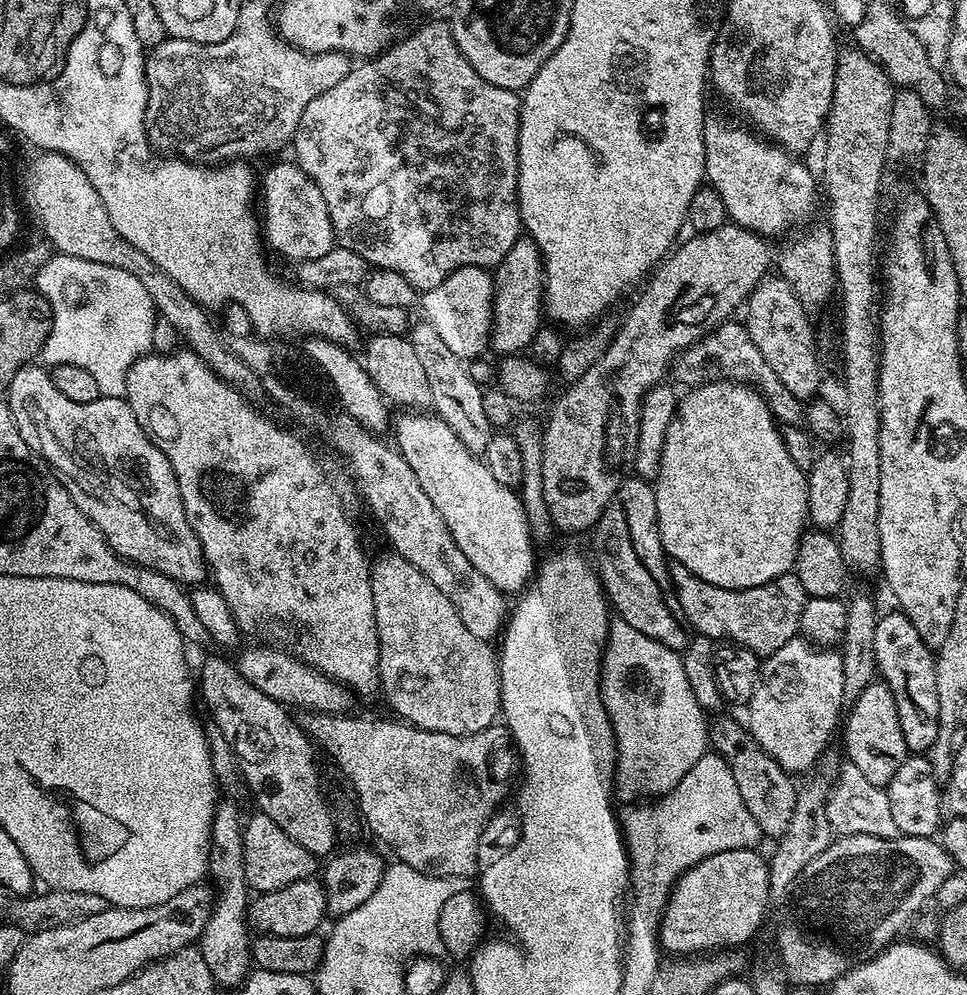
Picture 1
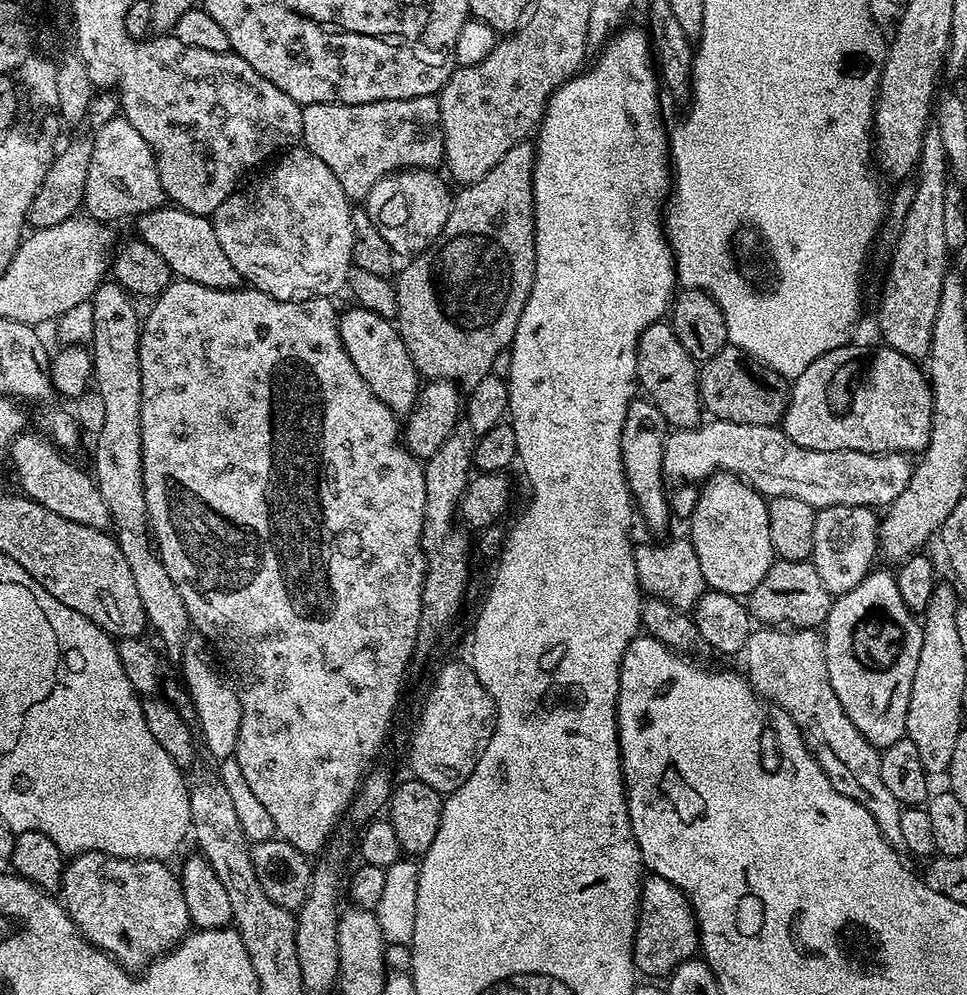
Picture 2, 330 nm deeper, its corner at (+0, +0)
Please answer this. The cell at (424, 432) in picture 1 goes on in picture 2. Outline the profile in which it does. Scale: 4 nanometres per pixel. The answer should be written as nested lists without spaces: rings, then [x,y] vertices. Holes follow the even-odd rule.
[[[352,306],[349,312],[341,311],[339,318],[344,349],[350,354],[350,362],[354,362],[354,370],[362,374],[362,382],[366,382],[366,386],[370,386],[374,395],[397,417],[407,417],[416,404],[422,377],[410,358],[410,350],[406,350],[402,342],[399,327],[359,306]]]

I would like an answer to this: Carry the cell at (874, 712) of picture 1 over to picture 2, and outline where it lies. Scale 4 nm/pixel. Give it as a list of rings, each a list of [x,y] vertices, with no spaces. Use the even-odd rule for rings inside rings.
[[[873,570],[846,594],[835,597],[828,618],[822,625],[826,670],[830,674],[830,686],[846,710],[846,718],[858,726],[858,734],[866,738],[877,750],[905,739],[906,714],[910,706],[910,690],[914,682],[914,670],[918,670],[918,654],[922,654],[924,629],[917,613],[902,602],[898,594],[896,577],[891,571]]]

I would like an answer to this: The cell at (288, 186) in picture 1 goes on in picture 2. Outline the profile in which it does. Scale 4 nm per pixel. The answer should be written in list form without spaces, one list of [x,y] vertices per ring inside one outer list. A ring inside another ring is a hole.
[[[285,151],[272,166],[273,168],[257,184],[250,185],[245,192],[233,192],[226,198],[226,202],[222,202],[222,206],[218,206],[218,210],[212,213],[210,219],[214,226],[214,234],[218,234],[218,243],[222,250],[226,250],[226,258],[230,258],[234,270],[238,270],[240,277],[251,287],[270,294],[275,300],[335,297],[335,292],[347,285],[348,271],[354,267],[353,205],[342,186],[338,186],[338,178],[334,178],[330,166],[326,166],[326,162],[322,162],[322,158],[318,158],[312,152]]]

